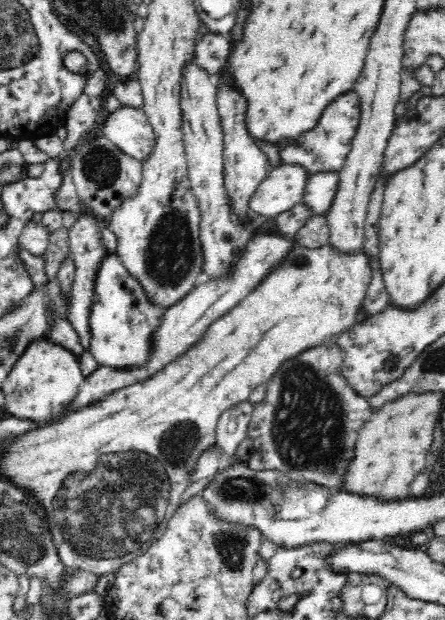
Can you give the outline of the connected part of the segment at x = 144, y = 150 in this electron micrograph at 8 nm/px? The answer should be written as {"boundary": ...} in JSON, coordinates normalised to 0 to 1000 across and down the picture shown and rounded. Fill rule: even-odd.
{"boundary":[[[274,171],[240,187],[231,216],[279,248],[312,263],[330,260],[351,235],[351,219],[319,176]]]}

